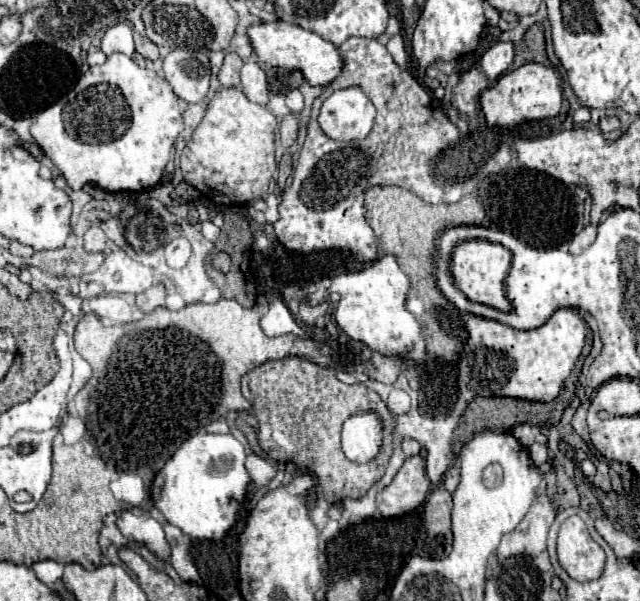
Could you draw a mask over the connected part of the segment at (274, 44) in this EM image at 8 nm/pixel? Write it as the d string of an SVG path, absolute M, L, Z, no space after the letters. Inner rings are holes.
M275 20L269 24L251 26L249 38L251 38L261 62L265 62L269 66L279 66L285 70L301 70L305 80L311 86L329 86L343 72L343 66L345 66L345 62L339 54L339 48L335 44L331 44L329 40L325 40L323 36L319 36L311 30L305 30L305 28L289 24L289 22Z

